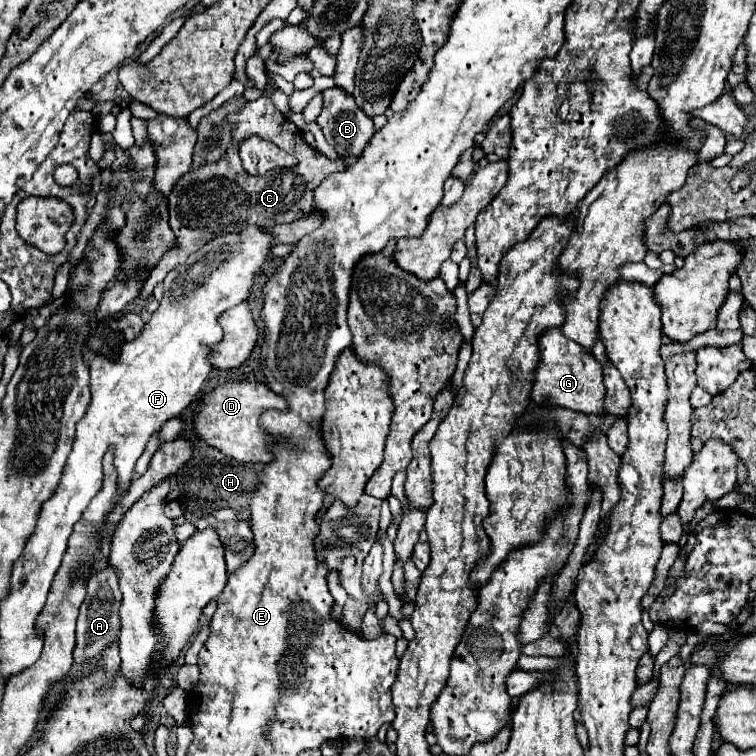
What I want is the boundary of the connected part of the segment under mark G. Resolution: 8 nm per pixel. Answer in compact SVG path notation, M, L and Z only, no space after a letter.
M548 328L548 332L542 332L538 348L540 364L534 372L532 400L536 404L562 406L584 414L602 414L602 398L606 388L602 384L602 364L592 356L592 352L580 348L574 340L568 340L562 328Z

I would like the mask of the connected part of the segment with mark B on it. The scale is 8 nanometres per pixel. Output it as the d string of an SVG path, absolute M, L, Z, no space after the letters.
M332 86L332 88L328 88L328 90L322 92L322 98L324 98L324 106L322 106L322 112L316 118L316 122L320 124L320 128L322 128L328 144L334 146L340 156L358 156L358 154L362 154L362 150L366 148L366 144L374 136L372 118L366 116L364 112L360 112L360 108L356 108L354 98L348 96L342 88Z

